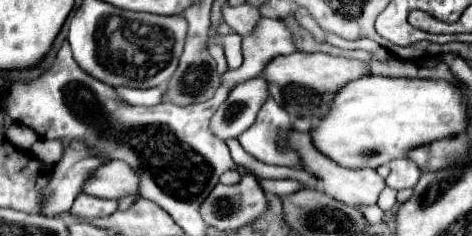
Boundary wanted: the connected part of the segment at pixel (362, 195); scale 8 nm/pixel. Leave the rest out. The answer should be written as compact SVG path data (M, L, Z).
M291 132L289 136L289 144L297 148L297 152L301 154L301 160L305 164L305 170L315 174L321 184L323 184L323 190L325 194L349 204L349 206L355 206L355 204L375 204L377 202L377 196L379 192L385 188L385 180L373 170L373 168L363 168L363 170L351 170L351 168L343 168L343 166L337 166L333 164L329 158L325 158L321 152L315 150L309 134L301 134L301 132Z

